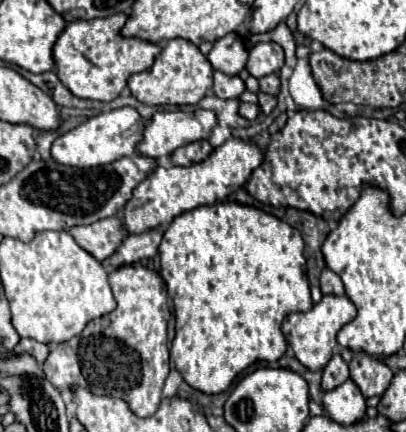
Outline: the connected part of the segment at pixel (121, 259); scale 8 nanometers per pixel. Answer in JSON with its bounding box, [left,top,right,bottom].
[102,228,162,266]

